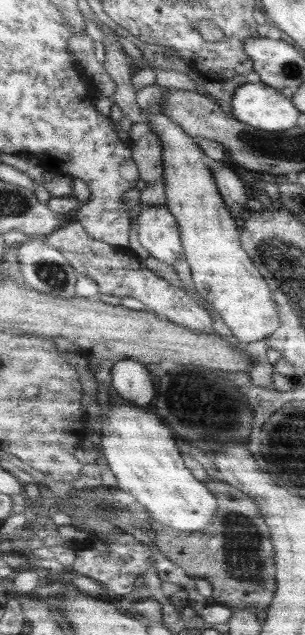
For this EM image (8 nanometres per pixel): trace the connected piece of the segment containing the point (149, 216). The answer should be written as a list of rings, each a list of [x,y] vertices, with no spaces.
[[[144,206],[135,221],[137,238],[148,253],[172,265],[183,251],[176,218],[164,206]]]

